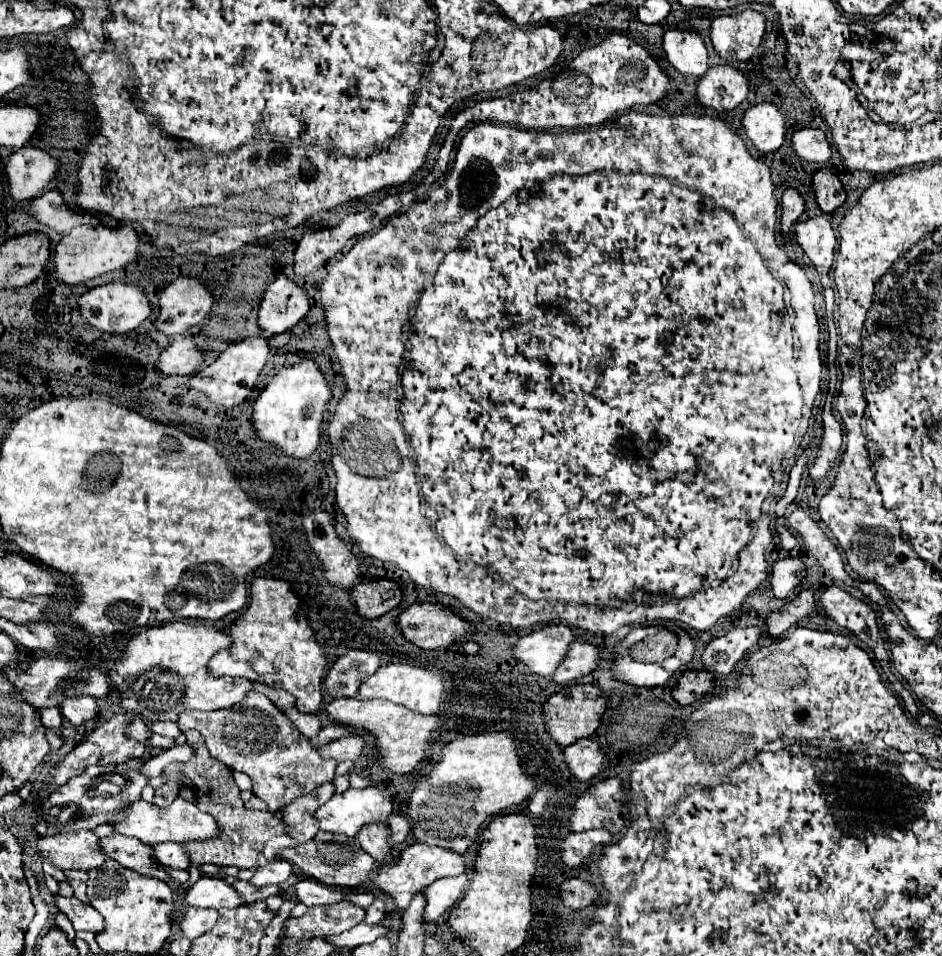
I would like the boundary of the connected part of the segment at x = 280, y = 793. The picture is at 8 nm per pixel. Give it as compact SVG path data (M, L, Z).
M251 692L245 702L223 710L183 710L177 724L181 732L191 728L199 730L213 758L221 760L231 770L245 772L253 782L253 794L267 804L269 812L279 812L293 798L309 794L315 786L333 780L339 764L333 758L323 758L319 750L321 744L313 744L303 736L293 722L259 692Z

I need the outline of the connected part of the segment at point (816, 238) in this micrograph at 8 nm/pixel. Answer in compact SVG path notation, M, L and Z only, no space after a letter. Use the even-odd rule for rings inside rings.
M813 216L803 222L797 222L795 240L805 250L811 264L819 270L821 284L825 288L823 294L825 294L825 302L827 302L827 312L831 312L834 310L836 300L833 284L829 278L831 260L833 260L833 252L837 246L835 230L825 216Z

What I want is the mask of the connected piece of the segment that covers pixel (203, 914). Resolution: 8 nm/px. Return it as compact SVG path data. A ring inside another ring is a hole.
M191 906L185 916L181 918L181 932L189 938L189 940L195 940L199 938L201 934L205 934L207 930L211 930L215 926L219 918L219 912L215 908L197 908L197 906Z

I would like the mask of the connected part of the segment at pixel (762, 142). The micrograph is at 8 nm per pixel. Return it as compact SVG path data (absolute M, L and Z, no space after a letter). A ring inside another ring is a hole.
M761 102L749 108L743 114L741 124L753 146L765 154L777 152L787 138L785 114L779 110L779 106L771 102Z

